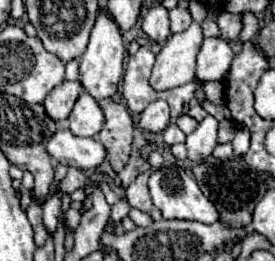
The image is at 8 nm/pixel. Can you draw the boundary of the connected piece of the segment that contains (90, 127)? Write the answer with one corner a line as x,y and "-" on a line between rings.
86,91
78,97
68,121
70,121
70,131
78,137
94,137
96,133
102,131
102,125
106,123
100,105

